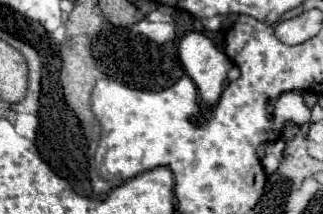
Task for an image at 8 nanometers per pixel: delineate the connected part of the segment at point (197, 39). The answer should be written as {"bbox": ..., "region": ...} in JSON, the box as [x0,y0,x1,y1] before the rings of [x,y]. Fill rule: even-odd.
{"bbox":[178,32,232,106],"region":[[[188,32],[180,40],[178,54],[200,92],[200,102],[204,106],[214,106],[224,90],[226,74],[232,68],[228,56],[220,52],[202,32]]]}

